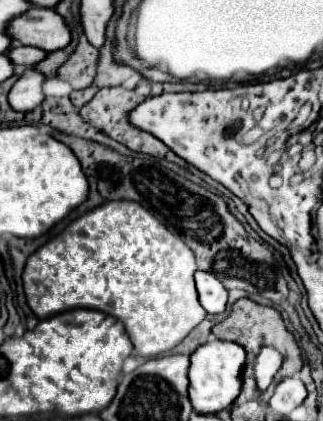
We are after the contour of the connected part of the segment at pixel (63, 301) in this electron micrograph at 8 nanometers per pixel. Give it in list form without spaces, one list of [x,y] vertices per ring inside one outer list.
[[[122,200],[106,202],[94,212],[76,218],[62,234],[46,242],[28,258],[22,280],[28,306],[38,318],[48,318],[74,308],[100,310],[124,324],[138,356],[154,358],[176,348],[206,318],[206,310],[198,304],[194,286],[196,270],[196,256],[182,238],[174,236],[144,206]]]

